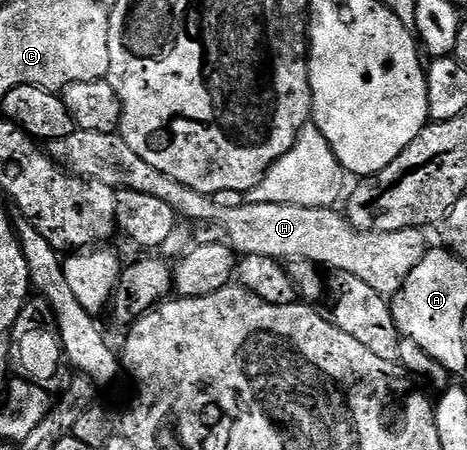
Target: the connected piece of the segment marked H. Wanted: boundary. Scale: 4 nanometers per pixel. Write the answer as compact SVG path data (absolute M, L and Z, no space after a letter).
M74 130L71 137L50 139L47 153L59 167L82 179L103 181L103 185L135 193L147 193L167 201L182 220L197 219L198 224L215 223L225 230L225 239L238 256L258 255L282 261L311 263L330 272L354 275L371 285L375 293L392 297L411 277L411 269L423 261L427 250L426 232L419 227L399 229L391 233L357 231L340 210L333 207L300 207L246 202L236 209L222 209L212 197L179 185L175 177L159 173L155 165L147 165L131 145L117 133L91 133Z

